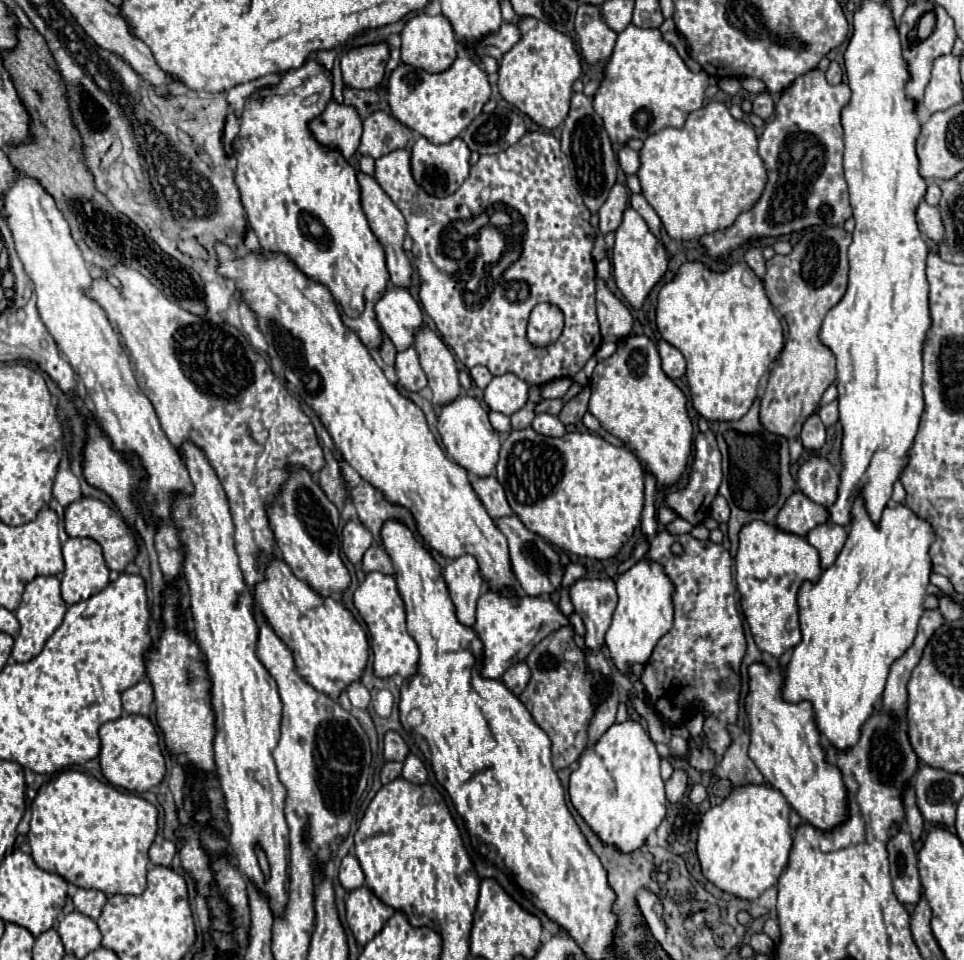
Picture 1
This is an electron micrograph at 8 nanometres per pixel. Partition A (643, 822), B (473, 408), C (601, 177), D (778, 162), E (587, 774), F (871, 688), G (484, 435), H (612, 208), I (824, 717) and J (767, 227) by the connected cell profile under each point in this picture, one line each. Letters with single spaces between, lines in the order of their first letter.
A E
B G
C
D J
F I
H

